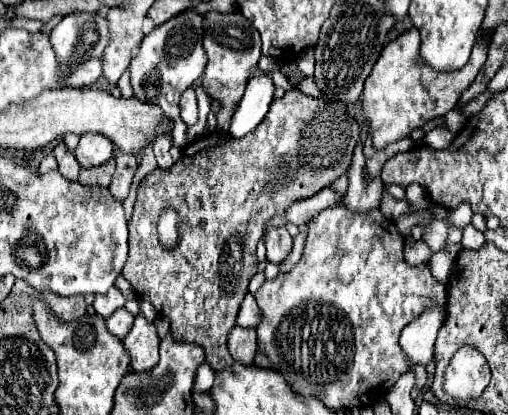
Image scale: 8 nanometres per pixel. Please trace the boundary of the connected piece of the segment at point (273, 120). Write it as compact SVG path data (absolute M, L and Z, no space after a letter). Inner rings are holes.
M293 88L283 98L273 100L265 120L255 132L243 138L233 138L223 132L197 138L185 146L183 158L175 162L169 172L155 170L141 182L129 220L129 258L123 266L123 276L139 300L149 300L161 316L169 318L173 340L201 346L205 350L205 362L215 372L233 364L227 350L227 334L235 326L249 280L257 274L259 262L255 246L263 236L265 222L275 214L283 214L293 200L309 198L345 174L357 142L359 124L345 104L311 98ZM167 206L175 208L181 216L179 246L175 250L165 250L157 240L157 216Z

